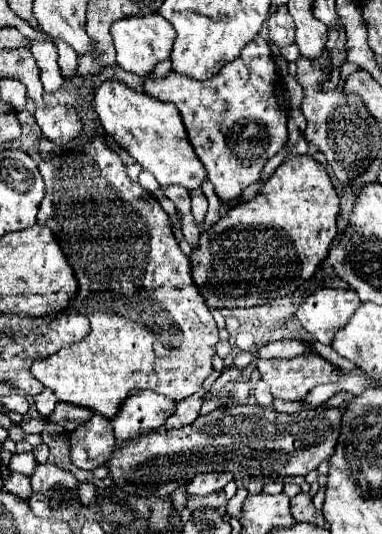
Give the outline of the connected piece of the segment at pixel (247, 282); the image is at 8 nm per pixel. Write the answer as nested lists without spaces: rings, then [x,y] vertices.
[[[289,155],[267,179],[263,189],[249,201],[231,207],[209,229],[201,229],[199,245],[191,251],[191,275],[209,309],[235,309],[267,305],[273,299],[291,295],[309,281],[319,263],[329,255],[329,247],[337,237],[339,197],[333,189],[325,167],[309,155]]]

